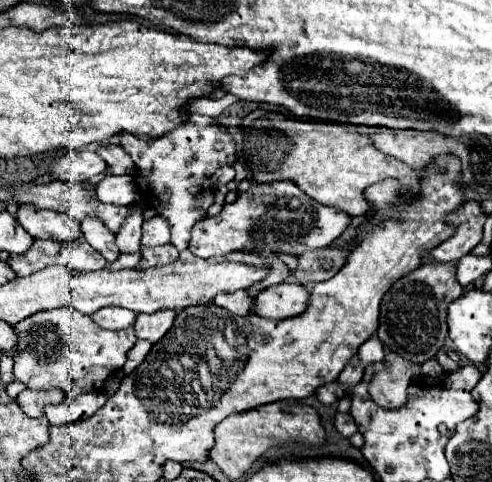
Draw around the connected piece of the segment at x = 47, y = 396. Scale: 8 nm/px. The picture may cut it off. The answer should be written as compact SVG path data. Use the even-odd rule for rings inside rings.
M23 390L17 396L17 404L21 410L31 416L31 418L43 418L43 408L49 404L61 404L63 402L63 392L51 390L51 392L35 392L35 390Z

